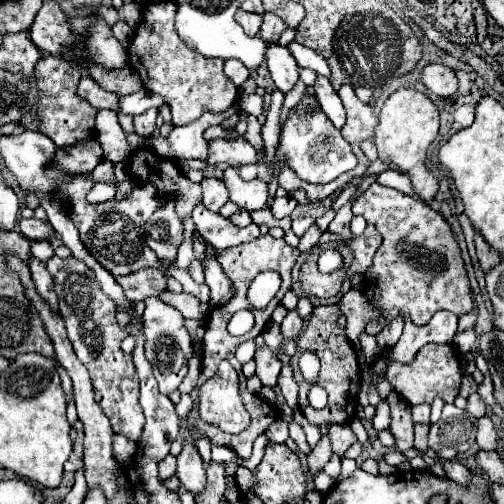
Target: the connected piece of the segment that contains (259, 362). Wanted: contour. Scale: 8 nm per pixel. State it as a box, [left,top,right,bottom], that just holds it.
[256,346,282,388]

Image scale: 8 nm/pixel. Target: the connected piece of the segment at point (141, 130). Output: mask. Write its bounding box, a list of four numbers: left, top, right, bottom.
[134,108,158,136]

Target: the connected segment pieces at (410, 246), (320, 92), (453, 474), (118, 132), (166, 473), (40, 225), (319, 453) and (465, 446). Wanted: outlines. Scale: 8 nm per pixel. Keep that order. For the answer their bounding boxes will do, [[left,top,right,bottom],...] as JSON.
[[352,184,474,336],[314,76,346,128],[444,460,472,486],[96,110,128,162],[158,454,176,480],[20,218,56,242],[306,436,332,478],[428,404,476,460]]

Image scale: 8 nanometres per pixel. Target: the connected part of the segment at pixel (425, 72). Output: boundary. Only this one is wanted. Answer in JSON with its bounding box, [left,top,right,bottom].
[420,64,456,98]

